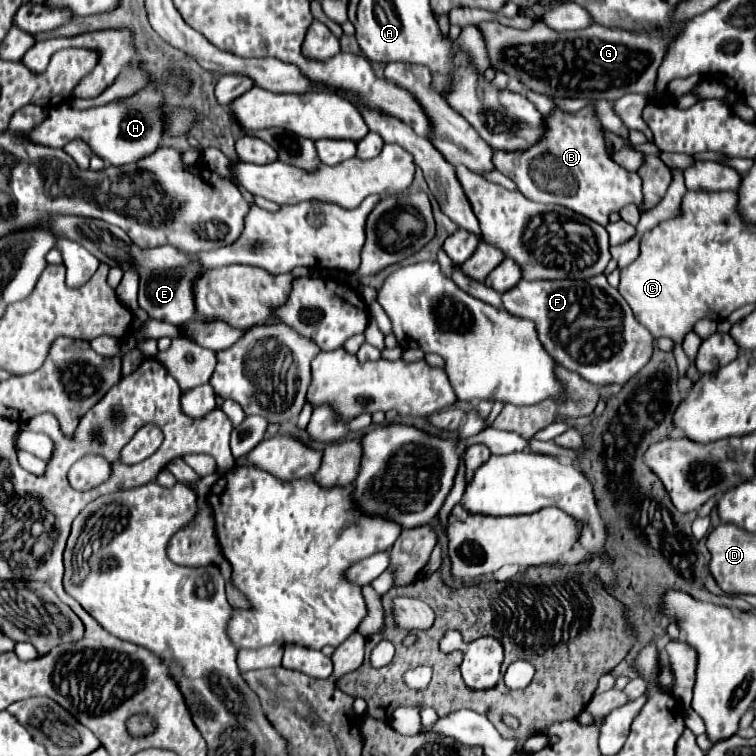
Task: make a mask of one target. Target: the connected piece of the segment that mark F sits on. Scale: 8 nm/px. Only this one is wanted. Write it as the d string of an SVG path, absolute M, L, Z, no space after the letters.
M604 274L588 278L588 280L562 280L562 282L528 282L520 280L512 290L502 294L504 308L518 318L528 318L538 326L538 338L542 338L542 346L546 346L548 354L566 370L580 374L584 380L602 386L606 382L626 384L632 376L636 376L652 358L654 338L648 334L644 326L640 326L628 302L620 296L616 288L612 288Z

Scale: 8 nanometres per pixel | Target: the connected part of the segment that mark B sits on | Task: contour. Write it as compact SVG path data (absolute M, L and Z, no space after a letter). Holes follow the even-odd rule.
M584 108L576 114L556 110L546 116L546 120L550 122L550 134L546 134L538 146L532 146L522 154L494 154L496 170L512 178L526 198L570 208L602 226L608 224L608 214L620 212L628 204L638 208L644 204L640 174L628 172L608 156L600 130L602 126L592 108ZM540 178L546 186L540 184Z

